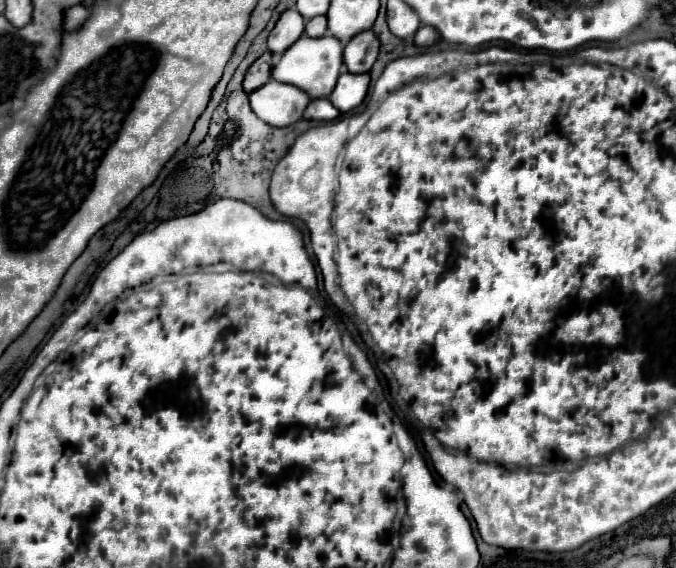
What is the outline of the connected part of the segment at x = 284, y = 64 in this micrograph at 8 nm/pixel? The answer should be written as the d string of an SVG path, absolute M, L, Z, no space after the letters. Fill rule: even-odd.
M304 34L298 42L292 44L292 48L288 48L280 56L280 62L272 68L272 78L282 84L292 84L296 88L304 88L304 92L308 92L308 96L312 100L328 98L342 72L342 50L344 50L344 44L340 40L336 40L334 36L310 38Z

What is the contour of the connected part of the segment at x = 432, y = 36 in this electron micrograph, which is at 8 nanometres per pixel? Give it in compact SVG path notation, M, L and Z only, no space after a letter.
M426 26L418 28L418 32L414 36L416 46L432 46L436 40L438 40L438 32L434 28L426 28Z

